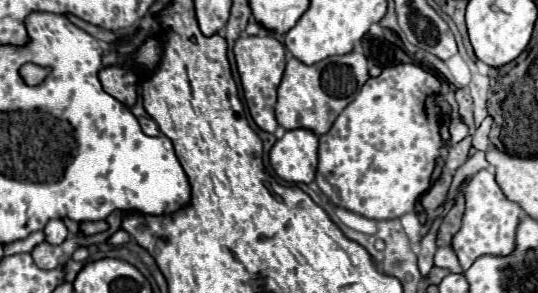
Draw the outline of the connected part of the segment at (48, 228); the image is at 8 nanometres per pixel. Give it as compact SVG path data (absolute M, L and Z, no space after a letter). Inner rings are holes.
M53 219L53 221L49 221L47 225L45 225L45 229L43 229L43 233L45 233L45 241L47 243L51 243L51 245L61 245L63 241L65 241L65 237L67 237L67 227L65 227L65 223L61 221L61 219Z

